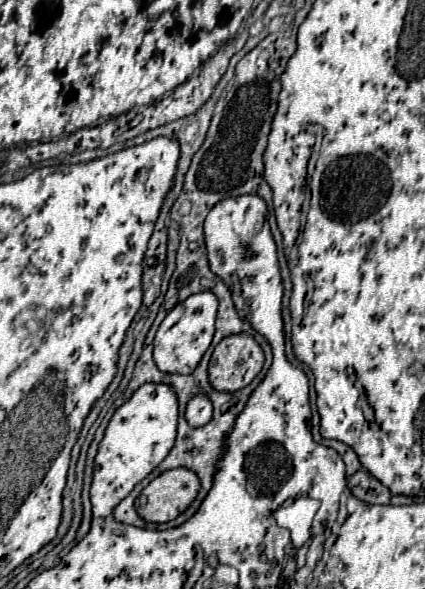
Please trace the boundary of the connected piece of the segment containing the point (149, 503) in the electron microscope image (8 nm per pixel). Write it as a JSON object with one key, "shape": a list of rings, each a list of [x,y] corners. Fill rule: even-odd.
{"shape":[[[178,467],[152,479],[136,499],[136,511],[144,521],[166,523],[176,519],[196,497],[198,477],[194,471]]]}

